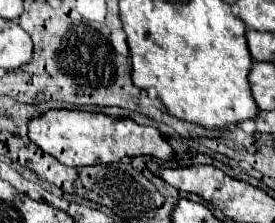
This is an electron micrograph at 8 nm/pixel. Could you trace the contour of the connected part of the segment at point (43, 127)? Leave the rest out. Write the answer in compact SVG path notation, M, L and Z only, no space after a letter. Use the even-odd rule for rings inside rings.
M50 109L28 121L28 137L44 153L50 153L60 163L70 167L94 165L94 163L114 163L122 157L152 155L156 159L172 159L174 151L158 129L138 125L128 117L110 117L102 113L88 111L68 111Z

